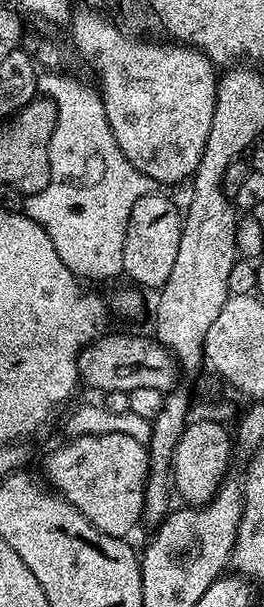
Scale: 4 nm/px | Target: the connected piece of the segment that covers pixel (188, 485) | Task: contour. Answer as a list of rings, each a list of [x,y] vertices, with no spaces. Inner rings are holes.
[[[200,417],[195,421],[185,426],[172,458],[171,486],[189,507],[201,507],[215,497],[229,474],[228,462],[232,459],[232,451],[234,452],[234,439],[229,428],[227,431],[222,424],[216,423],[220,421],[212,417]]]

